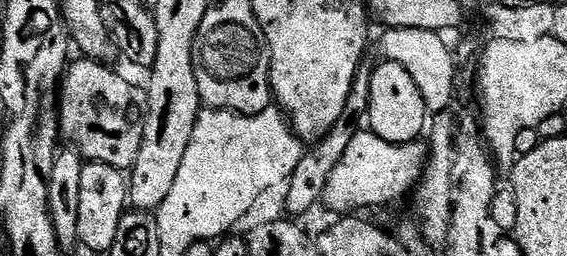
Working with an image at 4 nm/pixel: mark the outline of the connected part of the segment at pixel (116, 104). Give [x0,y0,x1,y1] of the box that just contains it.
[59,59,149,169]

